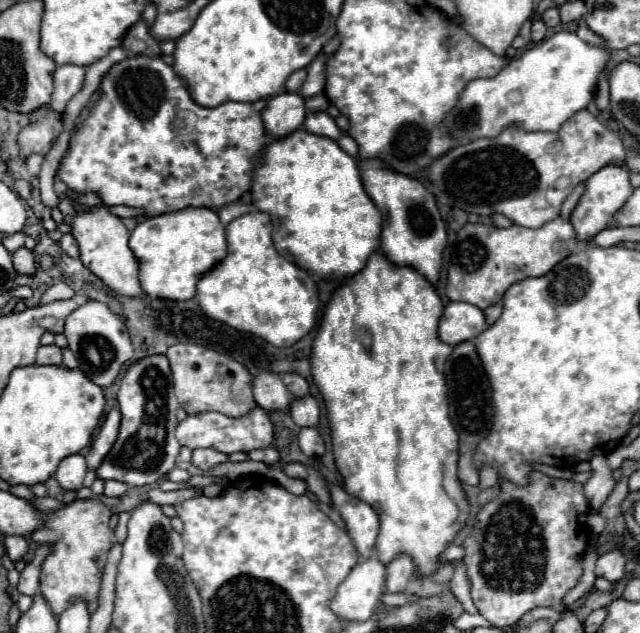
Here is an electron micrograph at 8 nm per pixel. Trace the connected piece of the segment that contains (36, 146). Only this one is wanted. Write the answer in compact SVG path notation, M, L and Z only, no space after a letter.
M51 109L39 121L25 125L17 135L21 159L27 161L35 153L45 157L53 147L53 141L61 135L61 131L63 131L63 113Z

